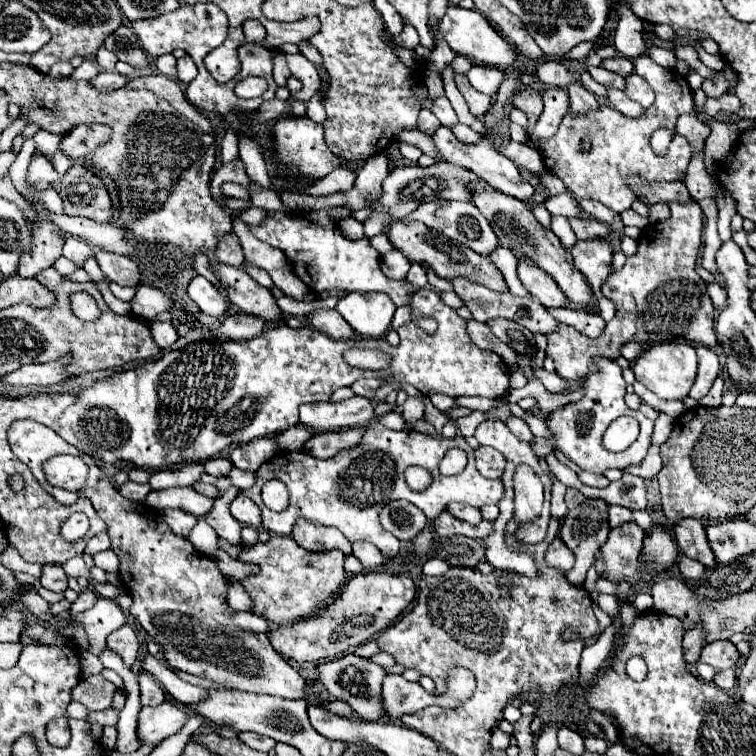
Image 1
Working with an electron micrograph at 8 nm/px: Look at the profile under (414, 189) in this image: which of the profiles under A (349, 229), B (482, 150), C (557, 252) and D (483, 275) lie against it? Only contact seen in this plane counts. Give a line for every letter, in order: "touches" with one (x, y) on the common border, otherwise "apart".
A: touches (357, 219)
B: touches (465, 168)
C: touches (469, 190)
D: touches (393, 222)

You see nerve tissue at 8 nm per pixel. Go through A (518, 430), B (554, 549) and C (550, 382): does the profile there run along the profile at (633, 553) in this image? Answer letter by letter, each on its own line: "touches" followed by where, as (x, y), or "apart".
A: apart
B: apart
C: apart

